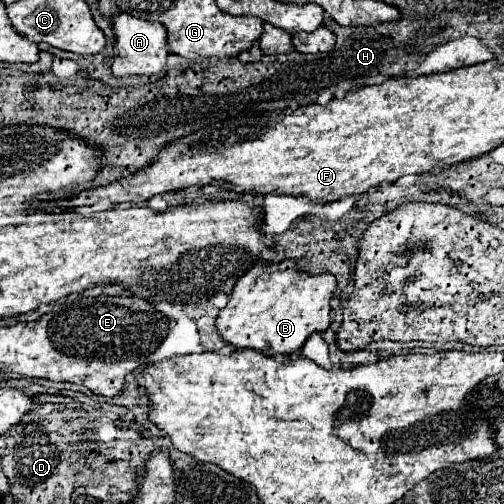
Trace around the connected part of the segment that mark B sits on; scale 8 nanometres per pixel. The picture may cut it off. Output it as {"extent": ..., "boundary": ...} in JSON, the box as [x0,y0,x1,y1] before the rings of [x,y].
{"extent":[216,260,336,356],"boundary":[[[284,260],[280,264],[264,264],[264,266],[256,264],[248,274],[244,274],[236,282],[228,304],[220,310],[216,318],[216,330],[224,342],[228,342],[238,350],[252,348],[258,352],[268,350],[268,354],[272,356],[278,354],[290,356],[304,346],[308,336],[316,332],[324,332],[330,326],[330,298],[334,290],[336,290],[336,278],[332,274],[310,276],[306,272],[298,272],[294,264],[290,264],[290,260]]]}

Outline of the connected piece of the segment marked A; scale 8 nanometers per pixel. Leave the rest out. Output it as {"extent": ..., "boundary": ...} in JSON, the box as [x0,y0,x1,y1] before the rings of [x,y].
{"extent":[110,12,170,76],"boundary":[[[118,12],[110,18],[112,30],[114,30],[114,62],[112,62],[112,74],[124,76],[124,74],[158,74],[166,66],[166,58],[170,54],[166,46],[166,28],[158,22],[150,20],[138,20],[126,12]]]}

